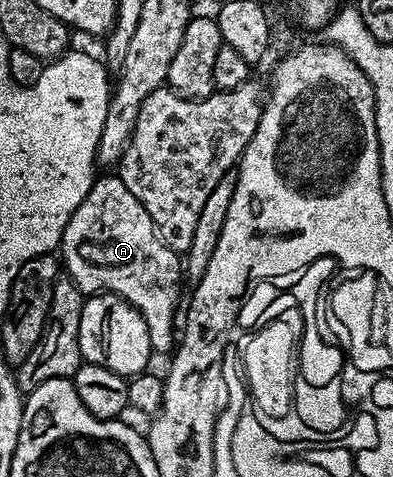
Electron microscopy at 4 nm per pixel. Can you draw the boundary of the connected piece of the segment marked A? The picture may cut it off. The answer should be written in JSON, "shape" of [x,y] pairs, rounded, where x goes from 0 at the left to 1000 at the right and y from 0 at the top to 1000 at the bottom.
{"shape":[[[242,371],[224,411],[163,478],[153,549],[211,618],[295,616],[341,642],[377,679],[382,730],[394,744],[430,744],[445,732],[443,656],[468,602],[468,558],[455,535],[412,507],[392,463],[366,444],[366,428],[316,394],[308,373]]]}

